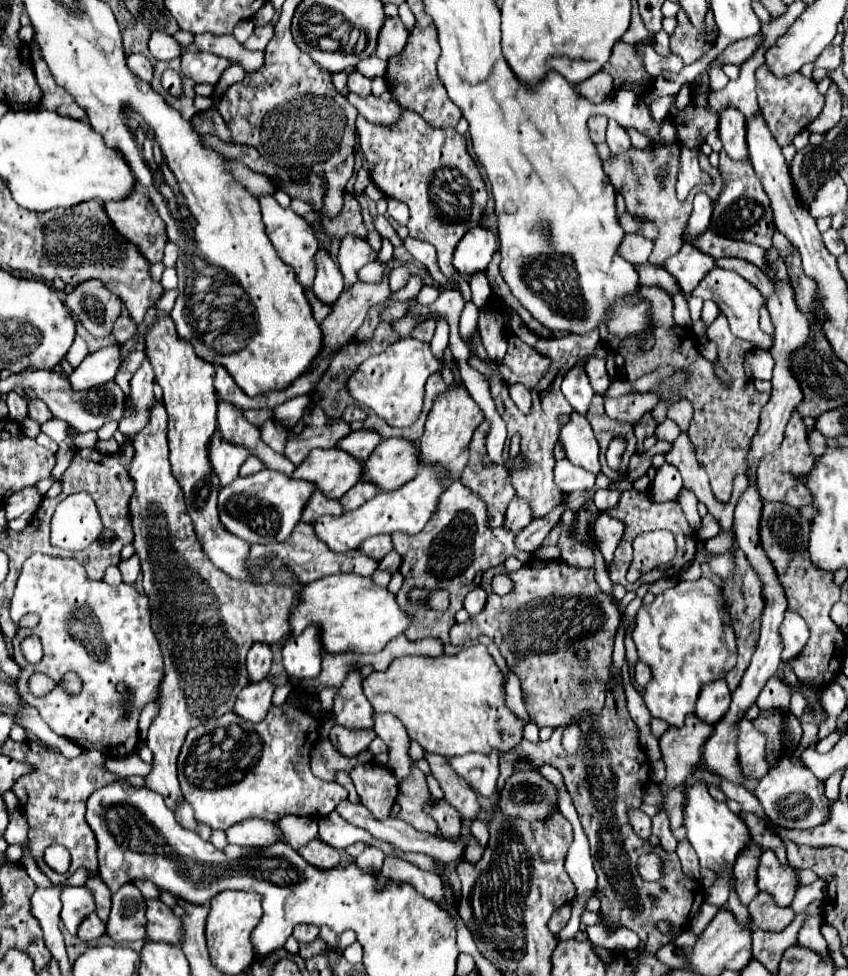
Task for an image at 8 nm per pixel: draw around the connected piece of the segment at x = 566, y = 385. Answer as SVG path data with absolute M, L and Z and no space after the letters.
M573 367L563 383L561 383L561 393L565 395L565 399L569 401L569 405L579 413L579 415L587 415L591 399L593 399L593 389L589 387L589 379L583 371L583 367Z

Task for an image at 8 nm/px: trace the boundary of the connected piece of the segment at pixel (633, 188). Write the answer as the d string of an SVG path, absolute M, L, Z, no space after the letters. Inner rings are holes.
M651 145L651 149L645 149L645 151L639 151L639 149L635 149L635 147L633 147L633 149L629 149L627 153L621 153L621 155L613 155L613 157L611 157L611 161L605 161L605 163L603 163L603 167L605 167L605 173L609 175L609 181L613 183L613 187L615 187L615 189L617 189L617 191L619 191L619 193L621 193L621 195L625 197L625 203L627 203L627 211L629 211L629 213L637 213L637 215L647 215L647 217L649 217L651 221L655 221L655 225L659 227L659 237L657 237L657 241L655 241L655 249L653 249L653 253L651 253L651 257L649 257L649 261L651 261L651 263L661 263L661 265L663 265L663 263L665 263L665 259L669 259L671 255L675 255L675 253L677 253L677 251L681 249L681 245L683 245L683 233L685 233L685 227L687 227L687 221L689 221L689 215L691 215L691 207L693 207L693 205L691 205L691 199L693 199L693 195L695 195L695 191L691 191L691 193L689 193L689 197L687 197L685 201L679 201L679 199L677 199L677 193L675 193L675 183L677 183L677 169L679 169L679 145L673 145L673 147L653 147L653 145ZM657 173L661 173L661 175L665 175L665 177L661 179L661 183L657 181Z

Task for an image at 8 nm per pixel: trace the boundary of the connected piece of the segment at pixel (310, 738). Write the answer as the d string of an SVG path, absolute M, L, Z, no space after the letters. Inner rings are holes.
M289 701L281 707L271 707L261 723L249 723L235 713L199 725L187 733L185 745L179 755L179 783L185 801L193 807L195 819L211 829L227 831L231 825L247 817L281 819L285 815L329 815L347 791L337 783L317 779L309 769L309 749L319 739L319 719L303 709L293 707Z

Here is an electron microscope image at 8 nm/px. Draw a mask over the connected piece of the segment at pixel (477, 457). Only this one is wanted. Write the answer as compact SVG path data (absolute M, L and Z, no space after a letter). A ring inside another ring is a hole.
M483 423L471 443L469 443L469 463L463 469L461 483L469 487L475 495L485 499L487 505L487 517L491 527L501 527L505 519L505 511L509 501L513 499L515 491L511 485L509 471L503 465L485 467L481 463L481 455L485 453L485 435L487 435L489 423Z

